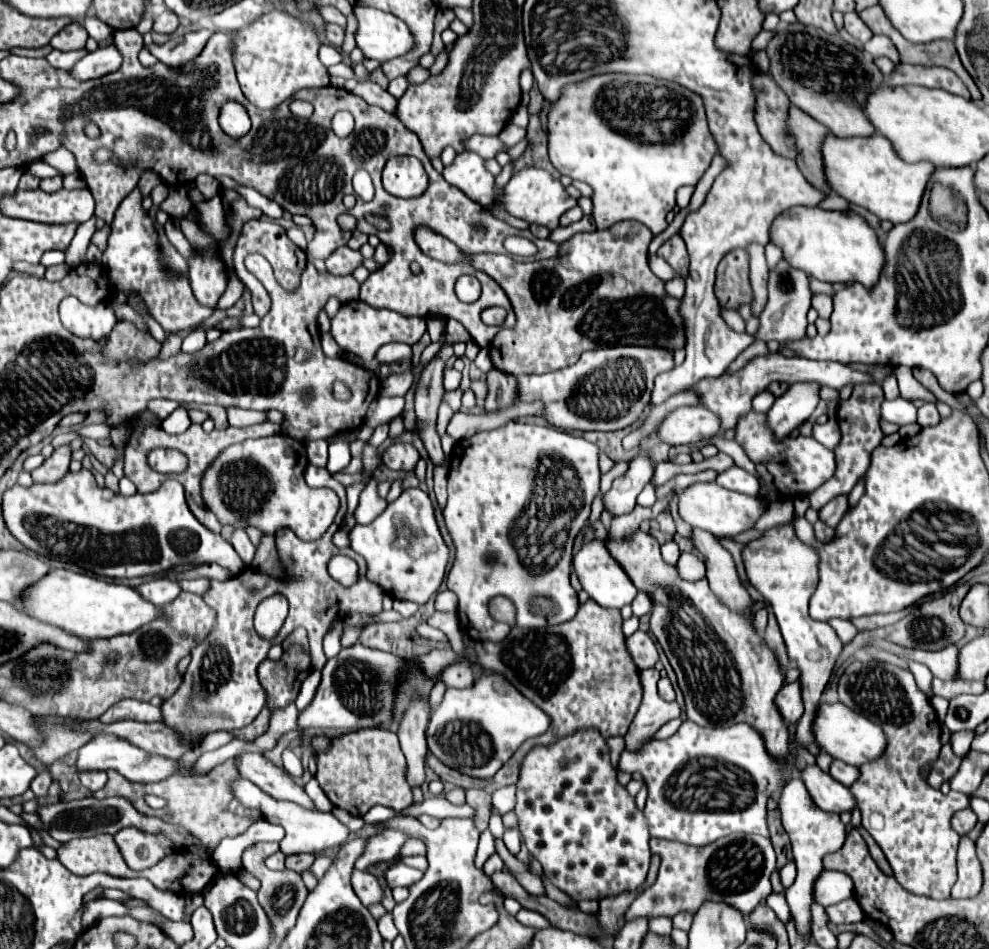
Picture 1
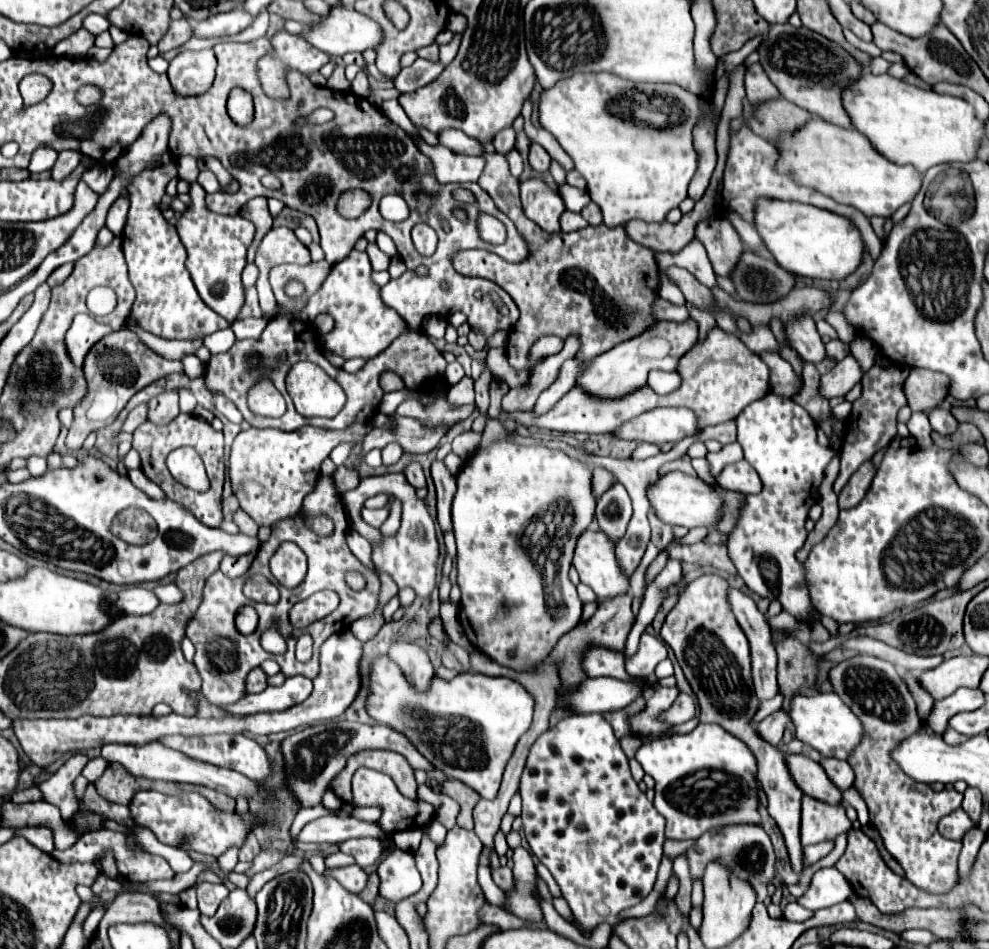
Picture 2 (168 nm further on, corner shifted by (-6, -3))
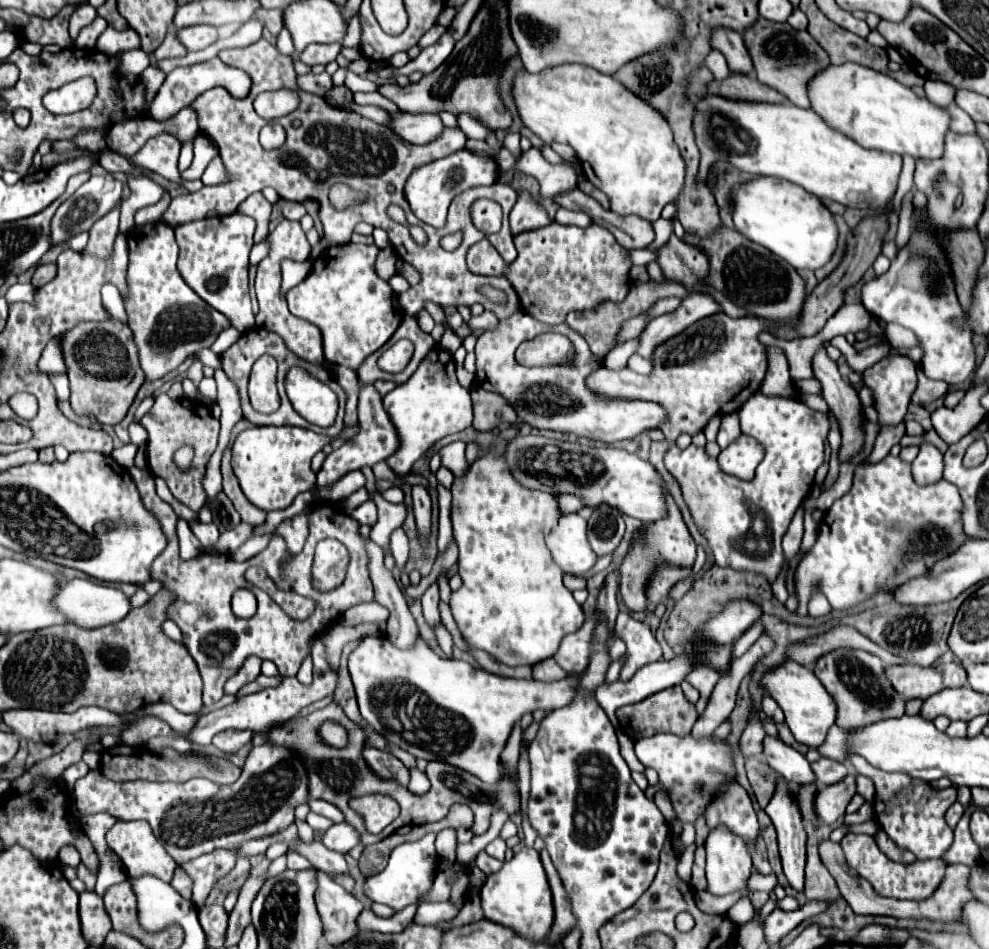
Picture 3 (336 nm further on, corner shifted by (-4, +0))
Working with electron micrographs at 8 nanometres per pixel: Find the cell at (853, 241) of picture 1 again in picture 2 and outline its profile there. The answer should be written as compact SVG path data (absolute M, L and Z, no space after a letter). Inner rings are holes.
M759 202L755 212L755 228L759 228L767 250L781 268L793 274L813 280L843 280L853 274L865 258L867 246L861 232L845 216L801 202Z

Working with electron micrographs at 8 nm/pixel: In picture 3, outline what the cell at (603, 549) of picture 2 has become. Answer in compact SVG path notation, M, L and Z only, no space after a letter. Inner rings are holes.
M577 513L561 515L557 527L545 537L545 543L563 573L579 575L597 563L597 555L593 555L587 543L587 521Z

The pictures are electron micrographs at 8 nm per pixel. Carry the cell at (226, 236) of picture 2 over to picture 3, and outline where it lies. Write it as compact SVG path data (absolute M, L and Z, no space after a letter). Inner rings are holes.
M233 213L227 217L209 217L175 227L179 245L177 269L185 283L213 309L227 315L241 333L255 327L255 315L249 299L249 251L253 247L255 219Z

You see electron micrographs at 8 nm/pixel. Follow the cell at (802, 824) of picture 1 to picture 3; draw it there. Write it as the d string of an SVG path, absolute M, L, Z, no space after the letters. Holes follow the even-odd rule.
M851 771L839 783L819 789L819 793L815 797L815 811L823 823L827 823L827 825L837 823L845 815L847 805L851 803L853 795L857 793L855 777L857 777L857 773Z

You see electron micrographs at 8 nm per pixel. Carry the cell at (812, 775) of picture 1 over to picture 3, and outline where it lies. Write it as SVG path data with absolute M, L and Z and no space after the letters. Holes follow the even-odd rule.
M767 735L763 739L763 757L765 757L765 763L791 785L803 785L803 783L815 781L805 755L801 755L793 747L785 745L777 737Z

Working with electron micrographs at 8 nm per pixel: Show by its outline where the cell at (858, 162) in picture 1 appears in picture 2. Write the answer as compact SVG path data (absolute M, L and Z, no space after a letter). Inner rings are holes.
M817 116L811 118L799 134L783 138L779 154L779 170L791 172L799 184L815 188L839 204L855 206L867 218L889 218L897 208L913 202L921 188L921 174L913 166L893 164L879 154L861 132L839 128Z

